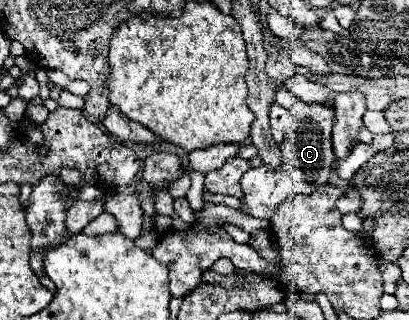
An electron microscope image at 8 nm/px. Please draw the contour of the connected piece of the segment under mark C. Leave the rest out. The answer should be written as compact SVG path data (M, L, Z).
M329 110L327 120L315 122L311 118L301 120L295 130L279 144L283 152L283 162L279 168L267 168L261 164L259 168L251 168L243 178L241 178L241 188L243 188L243 204L245 210L261 220L269 220L277 208L291 196L297 194L311 194L319 186L325 186L329 182L329 176L335 168L335 154L333 154L333 144L331 144L331 130L335 122L335 112Z

